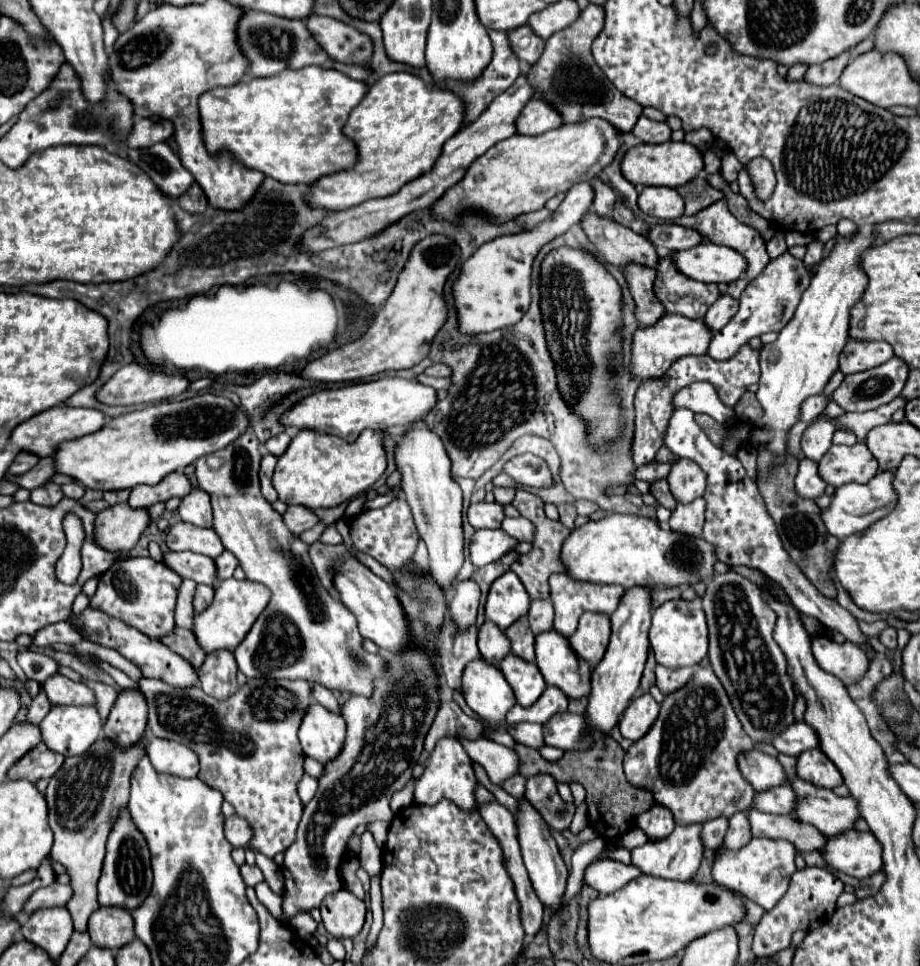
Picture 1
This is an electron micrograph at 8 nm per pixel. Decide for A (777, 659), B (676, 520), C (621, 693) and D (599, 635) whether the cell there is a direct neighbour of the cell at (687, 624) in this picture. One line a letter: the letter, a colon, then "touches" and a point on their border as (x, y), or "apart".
A: touches (707, 628)
B: apart
C: touches (649, 628)
D: apart

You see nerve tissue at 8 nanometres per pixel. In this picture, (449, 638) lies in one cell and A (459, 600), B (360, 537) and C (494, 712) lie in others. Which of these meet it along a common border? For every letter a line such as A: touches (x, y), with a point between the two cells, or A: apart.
A: touches (457, 624)
B: apart
C: touches (463, 671)

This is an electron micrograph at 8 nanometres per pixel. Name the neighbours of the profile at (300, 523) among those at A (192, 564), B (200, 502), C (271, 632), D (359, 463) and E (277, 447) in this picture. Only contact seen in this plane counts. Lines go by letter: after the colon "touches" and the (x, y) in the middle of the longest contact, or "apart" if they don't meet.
A: apart
B: apart
C: touches (288, 527)
D: touches (302, 505)
E: apart

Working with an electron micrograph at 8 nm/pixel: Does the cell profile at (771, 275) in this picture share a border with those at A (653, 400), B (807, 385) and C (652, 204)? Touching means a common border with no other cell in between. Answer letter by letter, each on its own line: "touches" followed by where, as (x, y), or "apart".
A: touches (729, 358)
B: touches (798, 305)
C: apart

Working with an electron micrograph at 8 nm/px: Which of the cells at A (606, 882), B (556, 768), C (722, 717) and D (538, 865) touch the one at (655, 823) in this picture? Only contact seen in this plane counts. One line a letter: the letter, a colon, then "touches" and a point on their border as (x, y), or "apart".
A: apart
B: touches (643, 812)
C: touches (669, 810)
D: apart

